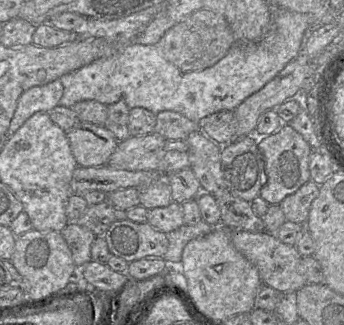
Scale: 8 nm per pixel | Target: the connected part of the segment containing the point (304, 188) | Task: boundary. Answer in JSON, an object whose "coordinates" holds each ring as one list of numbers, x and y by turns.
{"coordinates":[[307,181,295,193,285,197,279,204,287,221,305,224,313,200,319,195,320,185]]}

